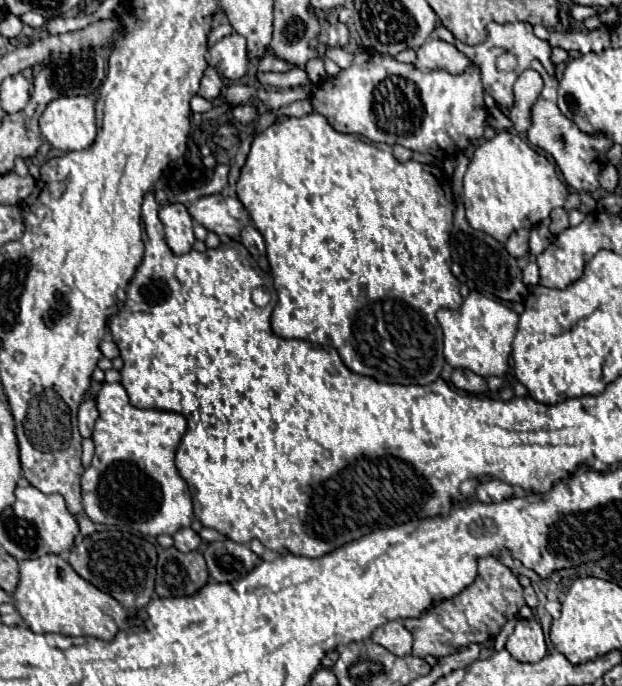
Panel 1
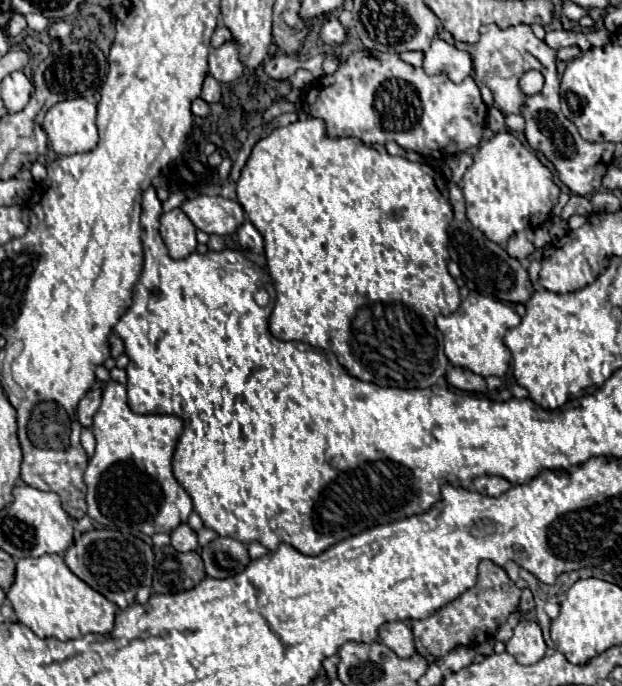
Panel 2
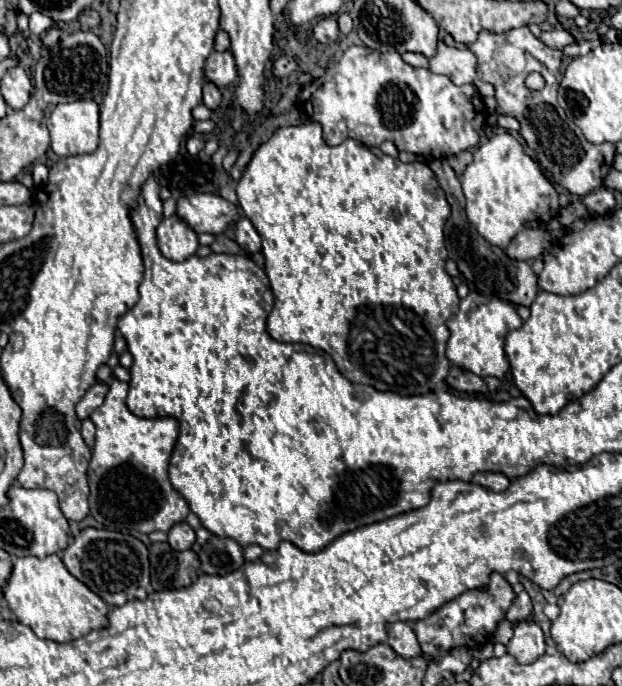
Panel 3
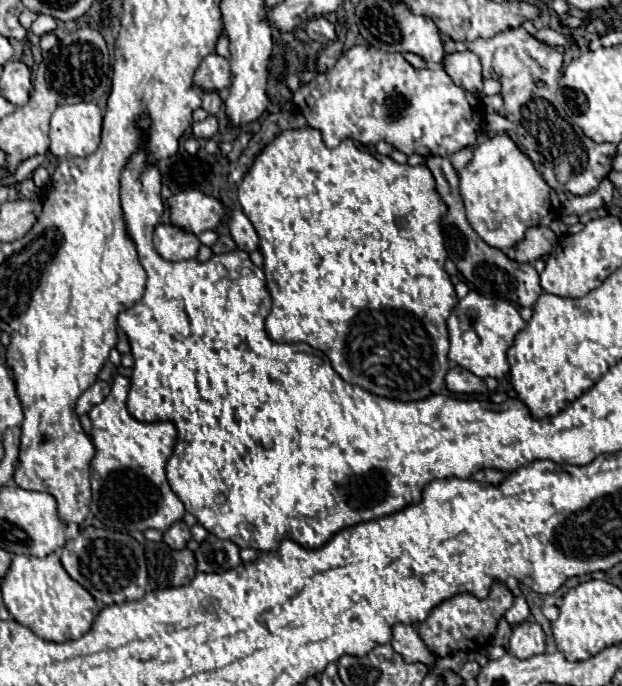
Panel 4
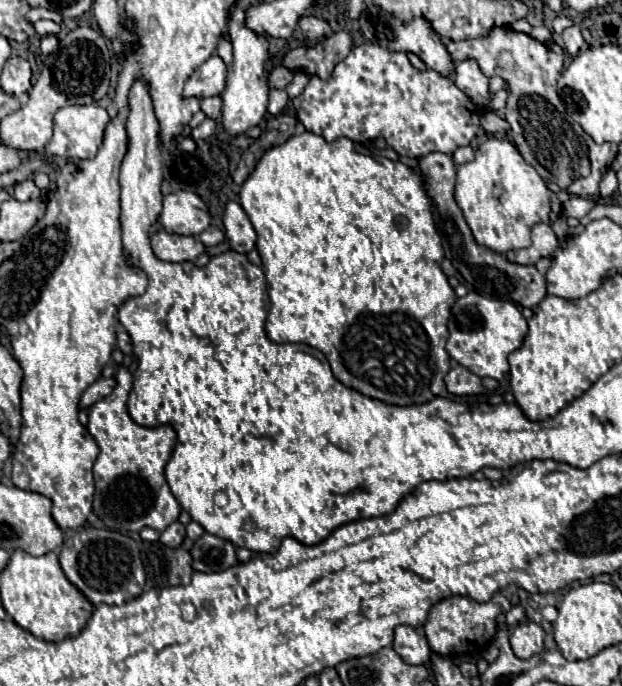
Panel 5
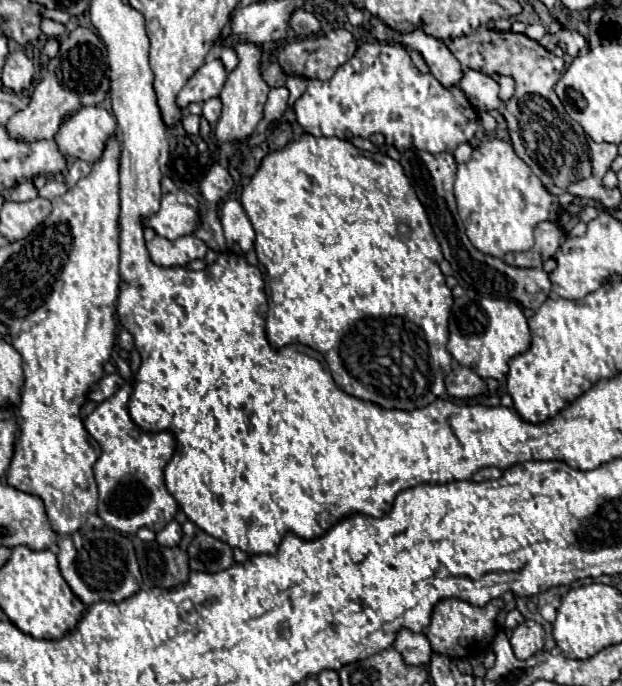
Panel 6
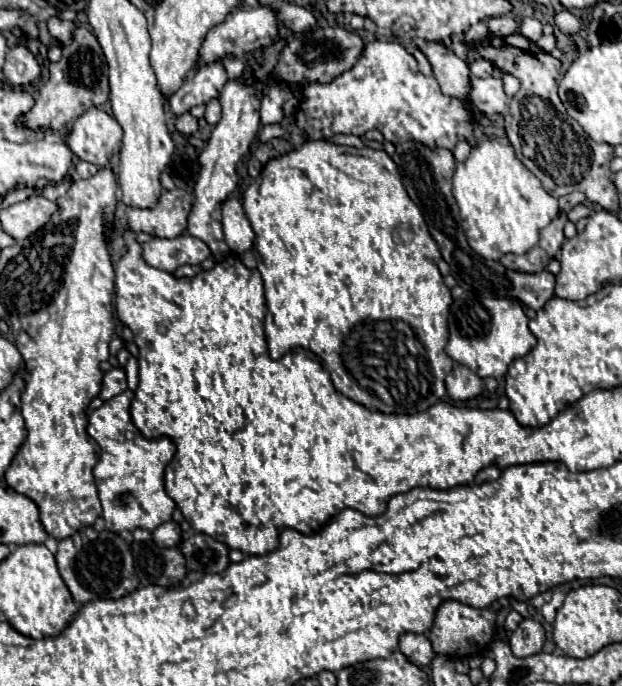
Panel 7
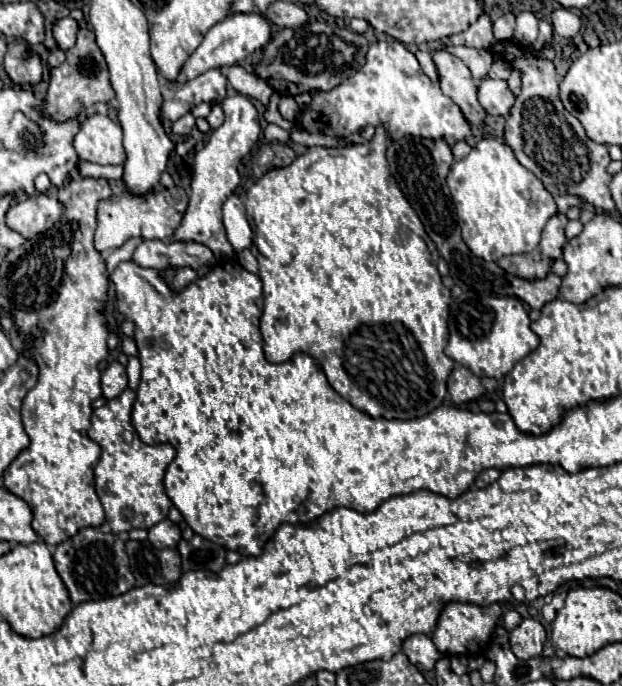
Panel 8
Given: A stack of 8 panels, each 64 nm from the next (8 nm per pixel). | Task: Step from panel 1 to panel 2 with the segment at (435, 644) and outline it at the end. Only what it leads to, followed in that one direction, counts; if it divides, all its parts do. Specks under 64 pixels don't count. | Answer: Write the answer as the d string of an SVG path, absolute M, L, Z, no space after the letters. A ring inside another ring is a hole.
M482 560L478 566L478 582L468 588L462 596L448 602L434 614L424 620L410 620L410 628L414 632L414 646L420 656L436 656L442 658L458 646L478 646L492 638L498 628L508 620L512 612L516 612L520 604L520 588L508 578L502 566L496 566L490 560Z

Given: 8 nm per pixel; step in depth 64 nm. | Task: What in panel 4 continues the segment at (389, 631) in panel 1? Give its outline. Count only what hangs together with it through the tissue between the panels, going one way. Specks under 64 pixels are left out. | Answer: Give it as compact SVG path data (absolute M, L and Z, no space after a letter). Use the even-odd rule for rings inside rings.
M394 624L392 626L392 648L408 662L422 662L426 666L434 664L432 652L424 648L424 642L420 640L418 632L410 624Z

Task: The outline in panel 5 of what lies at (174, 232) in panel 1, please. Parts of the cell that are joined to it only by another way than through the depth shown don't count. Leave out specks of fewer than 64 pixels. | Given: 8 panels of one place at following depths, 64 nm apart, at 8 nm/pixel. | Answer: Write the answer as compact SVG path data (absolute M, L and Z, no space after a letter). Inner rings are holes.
M158 230L152 236L152 250L160 260L186 262L186 260L196 260L206 248L194 236L180 236L180 234L170 234L166 230Z

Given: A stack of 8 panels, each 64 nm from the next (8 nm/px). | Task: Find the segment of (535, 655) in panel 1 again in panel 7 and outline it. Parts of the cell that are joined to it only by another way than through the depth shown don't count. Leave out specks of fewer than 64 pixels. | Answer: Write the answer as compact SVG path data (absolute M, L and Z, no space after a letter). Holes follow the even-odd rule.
M526 618L518 624L518 628L510 634L510 648L516 658L528 658L538 654L544 646L544 628L540 622Z

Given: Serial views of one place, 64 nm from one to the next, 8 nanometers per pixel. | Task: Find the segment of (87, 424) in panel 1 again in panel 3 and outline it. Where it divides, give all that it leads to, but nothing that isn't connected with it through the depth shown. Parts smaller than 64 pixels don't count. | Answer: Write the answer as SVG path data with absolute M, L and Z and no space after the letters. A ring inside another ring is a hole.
M96 382L84 396L82 400L76 404L76 414L80 420L86 420L102 402L104 402L104 396L108 392L108 386L102 384L102 382Z

